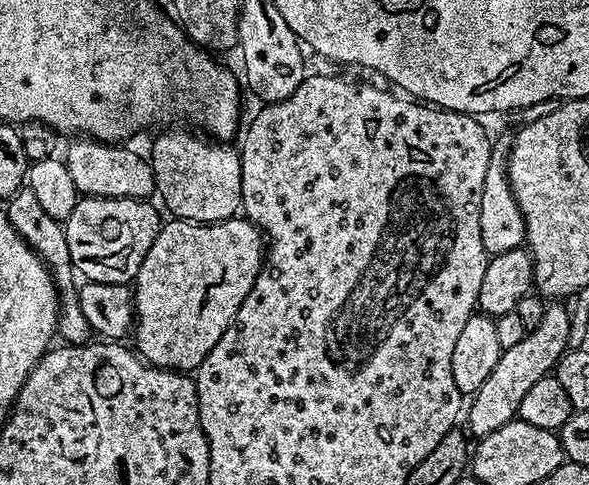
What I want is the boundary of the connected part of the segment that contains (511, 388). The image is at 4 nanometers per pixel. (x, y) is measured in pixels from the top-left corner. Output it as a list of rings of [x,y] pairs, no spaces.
[[[552,302],[544,310],[541,325],[528,331],[519,344],[513,345],[513,349],[504,351],[499,356],[497,365],[493,365],[493,373],[485,377],[485,385],[481,385],[481,389],[477,389],[470,396],[469,406],[465,411],[465,427],[472,436],[482,437],[493,433],[493,429],[501,429],[501,425],[516,418],[521,401],[525,393],[529,393],[529,388],[554,372],[559,358],[568,350],[570,343],[567,342],[571,339],[571,315],[563,306],[562,302]]]

